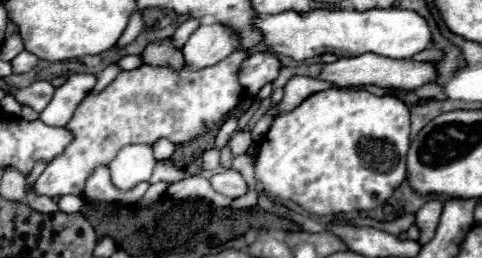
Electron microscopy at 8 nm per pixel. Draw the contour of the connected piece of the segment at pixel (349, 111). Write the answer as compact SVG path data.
M328 88L328 90L322 90L322 92L316 92L316 94L308 96L290 114L276 116L276 120L270 126L270 130L258 142L258 154L254 158L254 178L256 178L256 182L260 182L266 188L266 194L270 194L272 198L282 200L282 202L294 202L304 212L314 214L314 216L338 216L338 214L348 214L348 212L372 210L376 206L382 206L392 196L392 192L404 182L404 178L406 178L408 144L410 144L410 110L400 98L396 98L396 96L376 96L376 94L370 94L368 90Z

